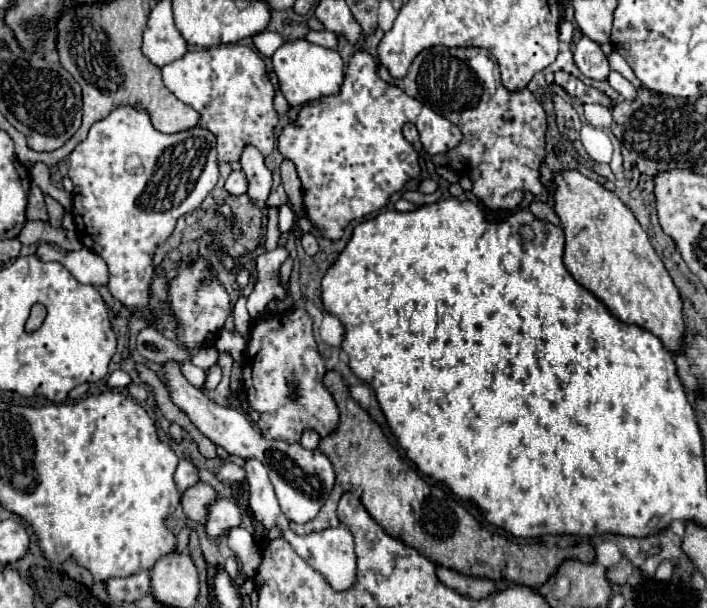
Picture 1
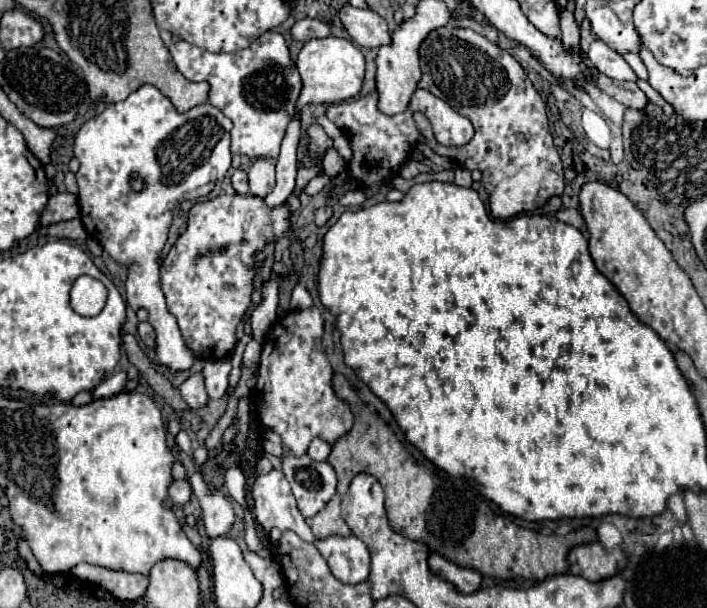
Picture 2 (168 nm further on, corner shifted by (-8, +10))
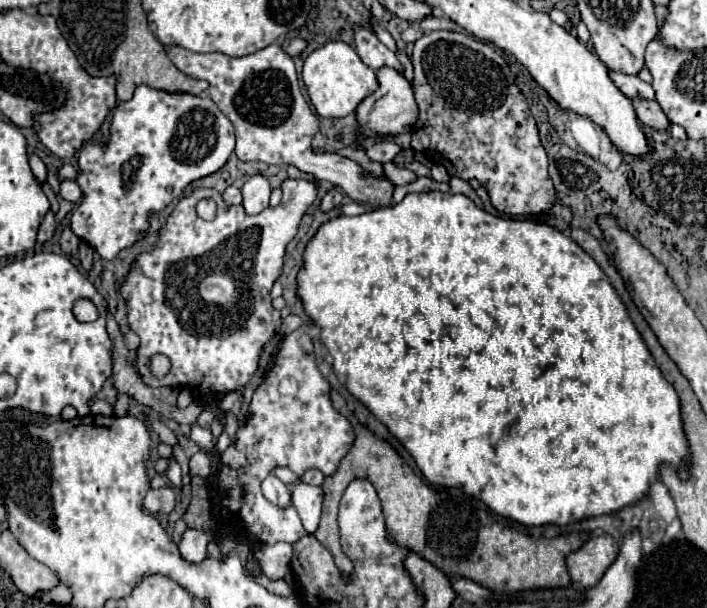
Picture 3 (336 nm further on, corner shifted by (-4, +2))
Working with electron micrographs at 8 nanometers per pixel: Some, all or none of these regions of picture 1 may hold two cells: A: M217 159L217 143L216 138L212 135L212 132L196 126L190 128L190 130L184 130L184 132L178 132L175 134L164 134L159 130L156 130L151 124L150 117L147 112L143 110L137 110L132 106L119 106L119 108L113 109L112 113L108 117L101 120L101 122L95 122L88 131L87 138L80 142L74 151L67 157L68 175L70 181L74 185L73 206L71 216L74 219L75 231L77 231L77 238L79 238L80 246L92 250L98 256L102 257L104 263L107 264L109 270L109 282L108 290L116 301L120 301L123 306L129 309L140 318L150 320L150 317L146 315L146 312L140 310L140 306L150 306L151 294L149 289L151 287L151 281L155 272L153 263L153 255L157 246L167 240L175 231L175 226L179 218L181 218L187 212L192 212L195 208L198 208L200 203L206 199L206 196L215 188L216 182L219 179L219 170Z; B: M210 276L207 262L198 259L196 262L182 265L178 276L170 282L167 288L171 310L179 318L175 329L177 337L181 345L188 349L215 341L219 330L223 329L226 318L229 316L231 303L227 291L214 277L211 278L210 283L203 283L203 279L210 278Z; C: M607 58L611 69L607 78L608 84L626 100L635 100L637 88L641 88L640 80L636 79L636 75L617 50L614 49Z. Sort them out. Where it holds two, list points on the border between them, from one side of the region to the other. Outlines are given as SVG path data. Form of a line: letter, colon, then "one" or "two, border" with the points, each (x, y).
A: one
B: one
C: two, border (611, 71), (619, 71), (636, 89)

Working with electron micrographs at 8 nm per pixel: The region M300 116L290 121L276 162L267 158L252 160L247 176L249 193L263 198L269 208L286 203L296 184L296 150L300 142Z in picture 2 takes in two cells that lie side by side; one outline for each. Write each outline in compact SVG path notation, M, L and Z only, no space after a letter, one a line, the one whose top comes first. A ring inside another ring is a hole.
M300 116L290 121L283 138L280 153L275 162L275 181L272 192L267 194L263 200L269 208L280 206L286 203L287 198L292 194L296 184L297 167L296 150L300 142Z
M267 158L252 160L251 167L247 171L249 193L252 196L265 198L272 192L276 184L275 162Z

